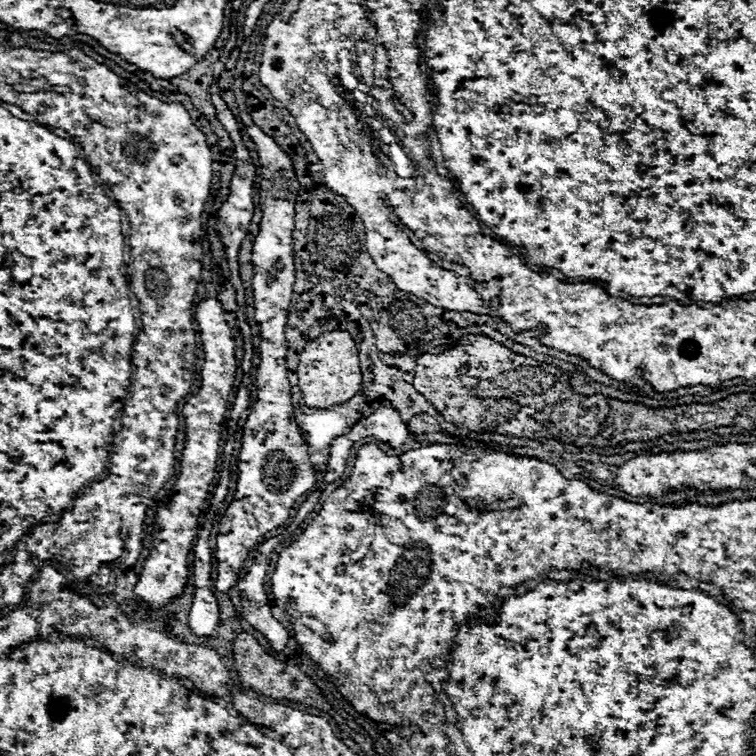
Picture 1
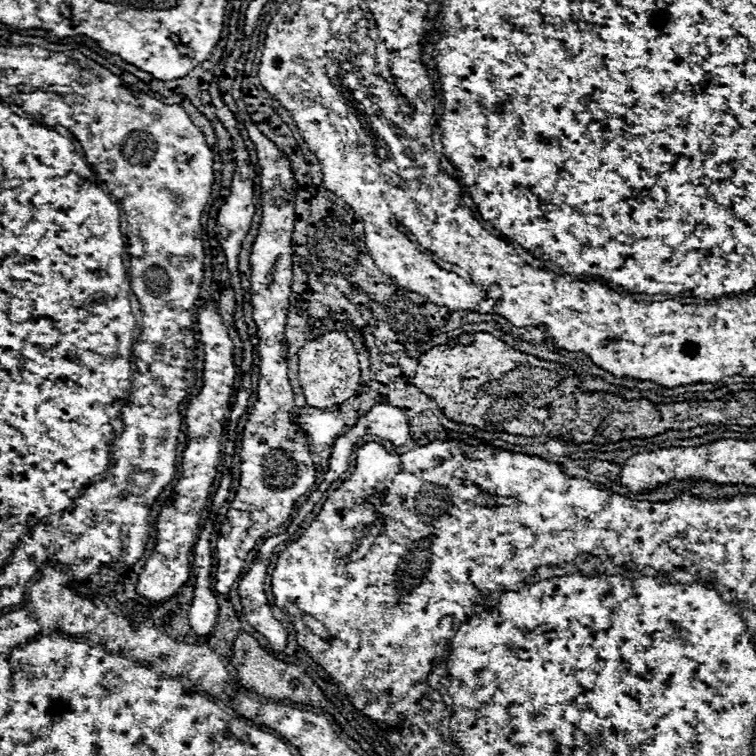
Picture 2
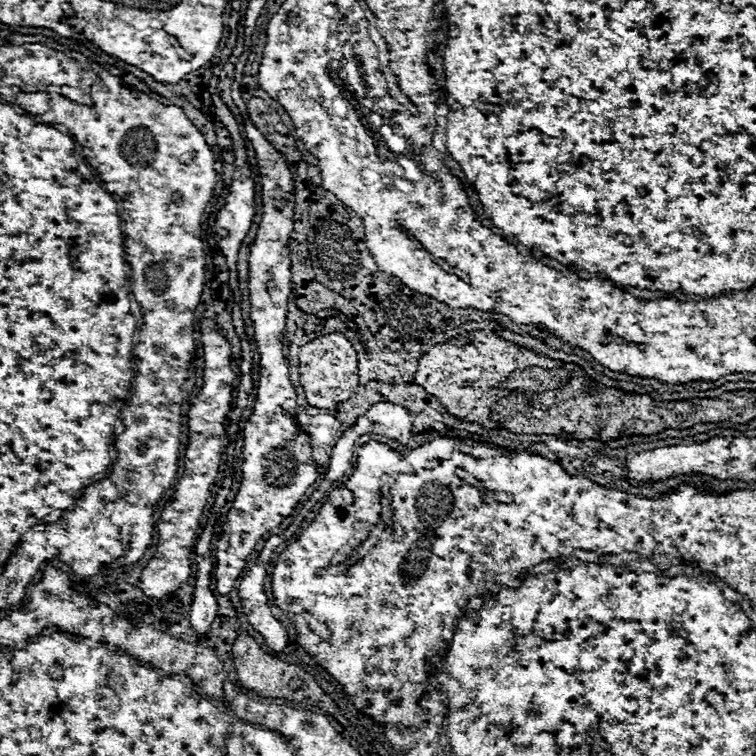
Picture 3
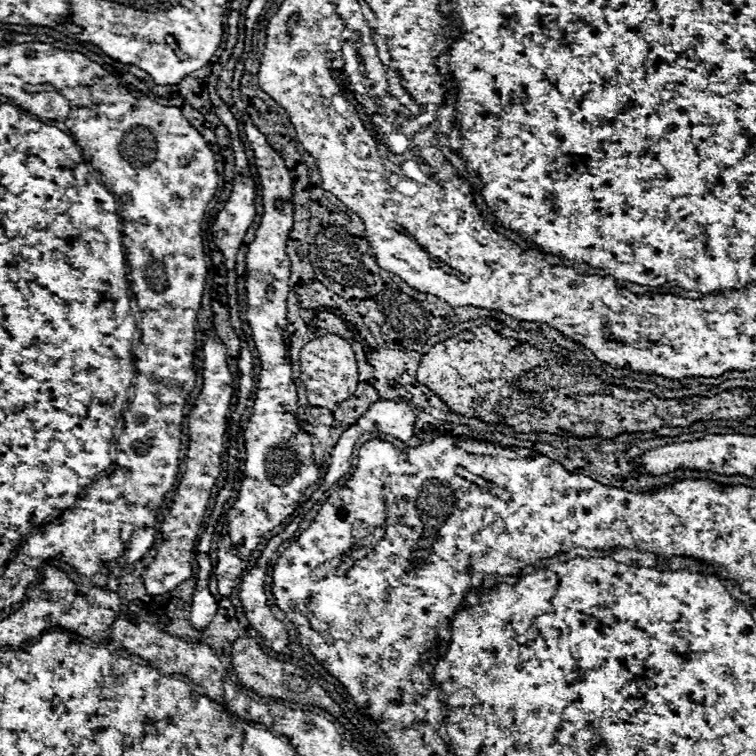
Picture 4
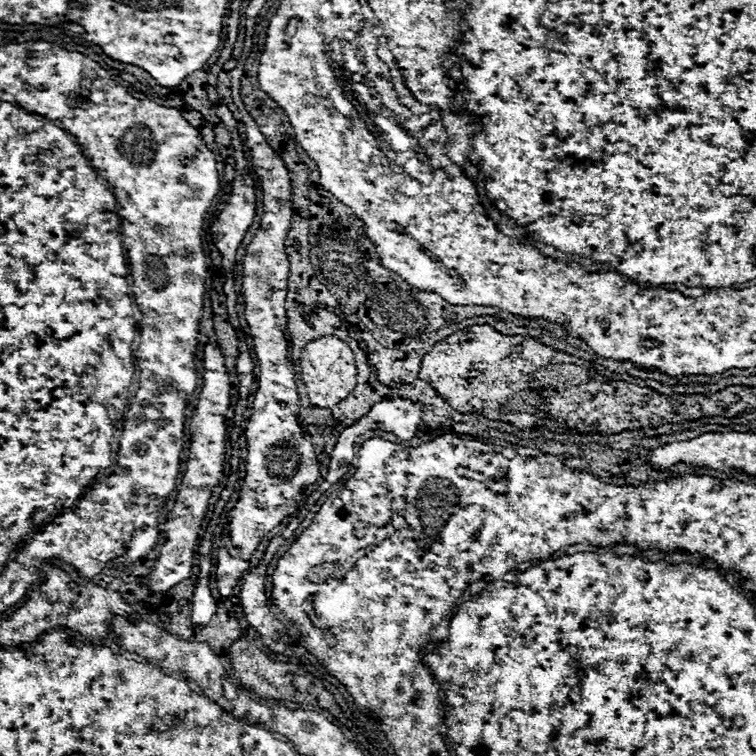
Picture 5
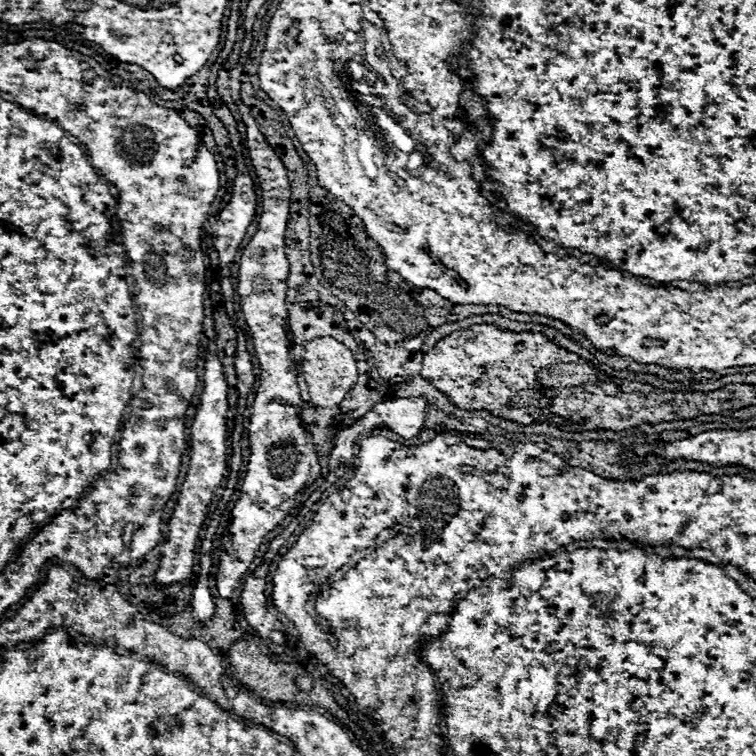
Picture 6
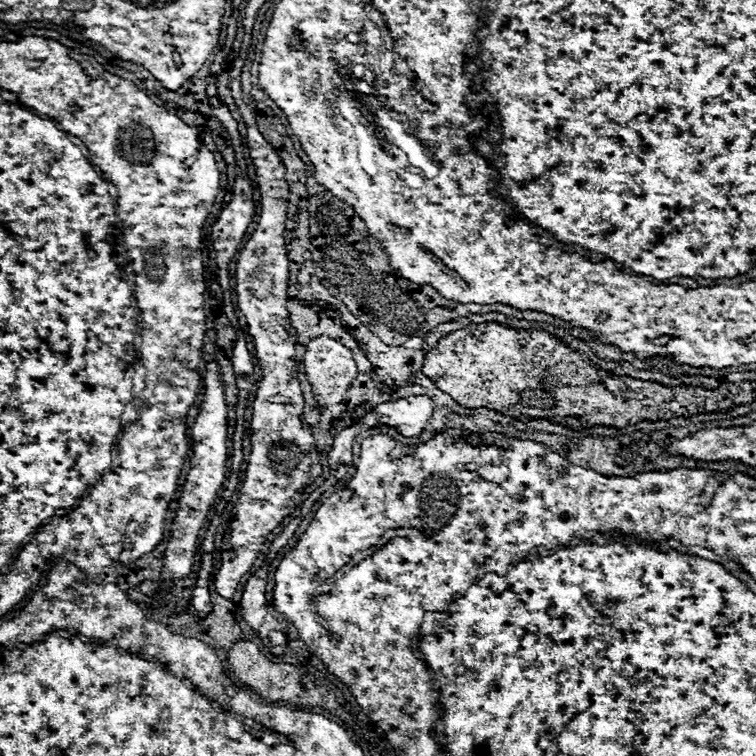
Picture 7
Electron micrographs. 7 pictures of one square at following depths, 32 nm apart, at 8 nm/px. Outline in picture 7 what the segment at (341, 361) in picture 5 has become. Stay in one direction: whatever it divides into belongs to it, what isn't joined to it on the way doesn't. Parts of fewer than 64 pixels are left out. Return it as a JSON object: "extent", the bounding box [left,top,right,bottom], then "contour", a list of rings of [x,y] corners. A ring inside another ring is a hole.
{"extent":[302,336,358,406],"contour":[[[318,336],[318,338],[310,340],[306,344],[302,364],[304,364],[306,380],[312,386],[312,394],[314,394],[314,400],[318,402],[318,406],[332,406],[332,404],[342,402],[342,398],[348,392],[352,380],[358,376],[352,352],[330,336]]]}

